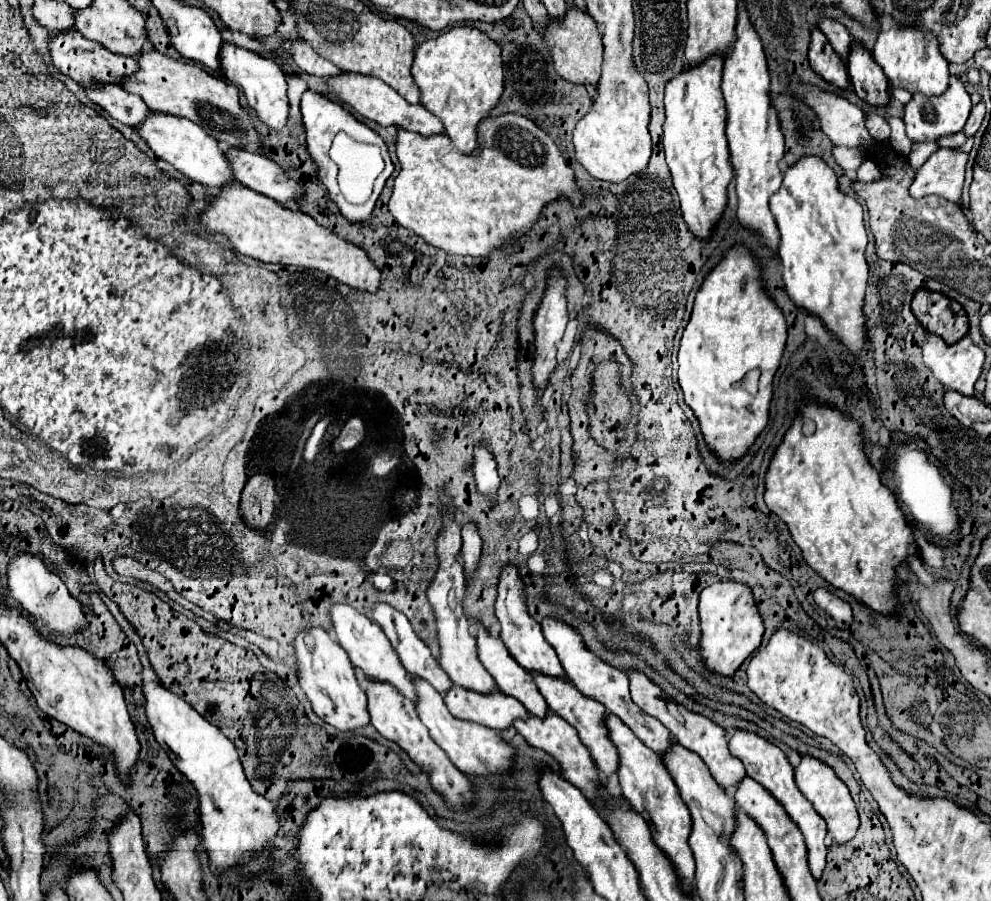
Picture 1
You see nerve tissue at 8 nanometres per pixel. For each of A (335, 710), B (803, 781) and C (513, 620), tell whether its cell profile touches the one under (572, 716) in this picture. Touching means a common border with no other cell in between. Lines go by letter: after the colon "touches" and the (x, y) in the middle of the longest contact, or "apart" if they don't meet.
A: apart
B: apart
C: touches (549, 676)

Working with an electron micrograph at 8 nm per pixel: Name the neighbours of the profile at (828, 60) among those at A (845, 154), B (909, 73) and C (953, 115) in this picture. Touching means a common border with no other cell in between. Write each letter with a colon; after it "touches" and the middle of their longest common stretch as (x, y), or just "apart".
A: apart
B: apart
C: apart

